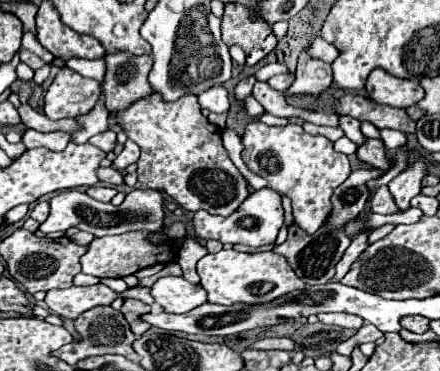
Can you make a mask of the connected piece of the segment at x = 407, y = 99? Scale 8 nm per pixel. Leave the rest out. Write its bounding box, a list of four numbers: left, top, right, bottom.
[364,68,424,108]

